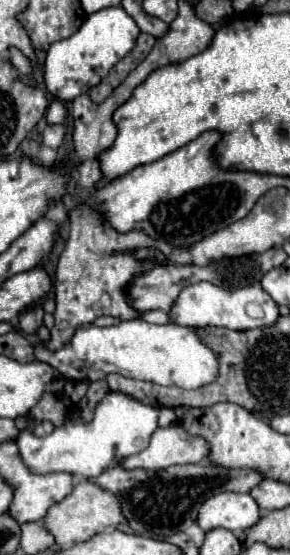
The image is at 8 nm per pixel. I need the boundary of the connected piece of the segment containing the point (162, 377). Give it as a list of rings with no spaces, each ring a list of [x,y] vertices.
[[[129,320],[119,322],[109,328],[97,328],[93,324],[85,324],[75,330],[71,342],[51,352],[45,346],[35,348],[37,360],[59,370],[67,380],[101,380],[101,374],[107,376],[111,372],[123,374],[127,378],[147,380],[161,386],[179,386],[185,390],[203,388],[219,376],[219,360],[217,354],[197,336],[197,330],[191,326],[179,326],[175,322],[169,324],[149,324],[145,320]]]

